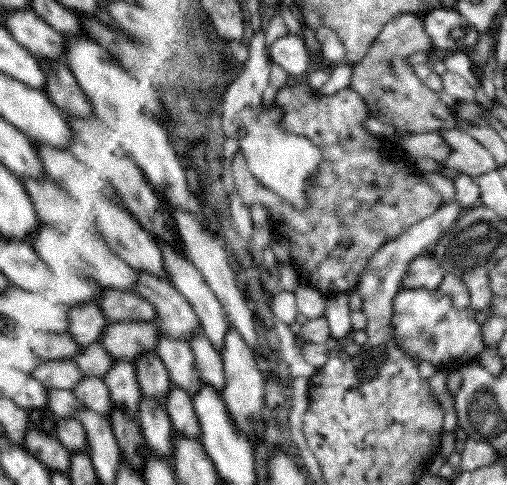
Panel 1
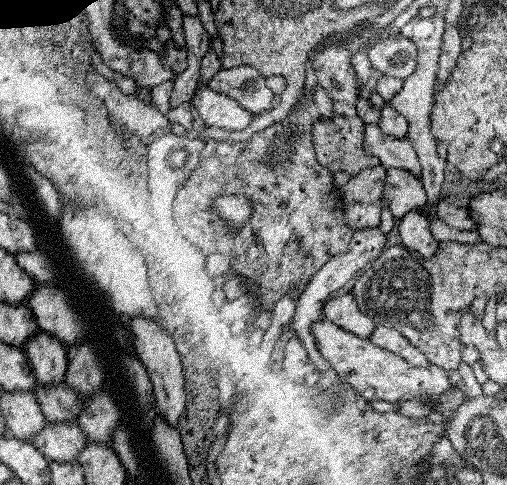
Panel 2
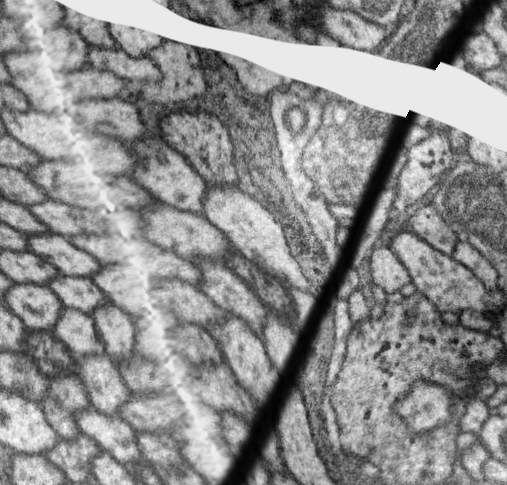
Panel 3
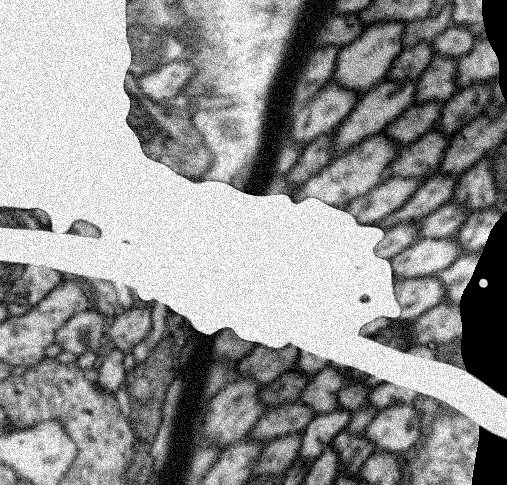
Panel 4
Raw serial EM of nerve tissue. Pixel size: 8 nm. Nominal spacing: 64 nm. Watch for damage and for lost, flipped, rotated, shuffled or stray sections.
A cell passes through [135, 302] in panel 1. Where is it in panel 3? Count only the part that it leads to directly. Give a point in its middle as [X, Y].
[196, 344]

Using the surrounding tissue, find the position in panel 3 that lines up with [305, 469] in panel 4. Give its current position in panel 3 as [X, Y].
[144, 480]

